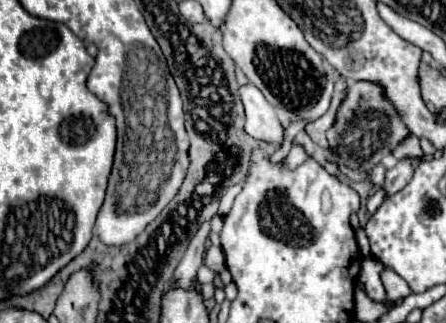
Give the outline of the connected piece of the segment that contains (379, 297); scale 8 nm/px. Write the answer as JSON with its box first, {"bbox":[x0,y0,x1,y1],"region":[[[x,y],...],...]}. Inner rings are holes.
{"bbox":[358,258,386,302],"region":[[[364,258],[362,264],[360,264],[358,282],[364,286],[368,298],[374,300],[374,302],[384,302],[386,300],[386,292],[384,292],[384,286],[380,282],[380,272],[382,270],[384,270],[384,266],[374,258]]]}

